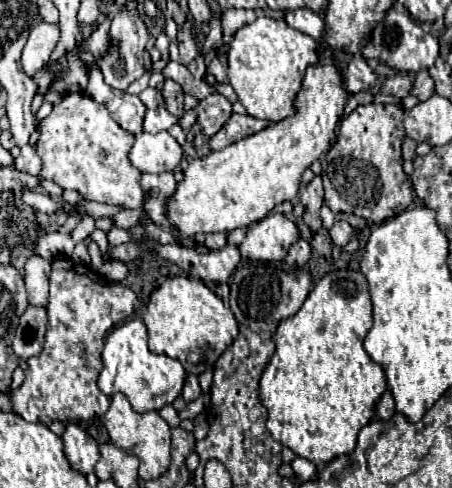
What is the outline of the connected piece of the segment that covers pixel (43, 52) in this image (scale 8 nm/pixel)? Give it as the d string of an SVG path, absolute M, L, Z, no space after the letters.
M41 22L41 24L37 24L37 28L33 28L33 32L29 34L29 40L23 48L23 54L21 54L21 66L27 76L33 76L33 72L37 72L41 66L45 66L57 40L59 40L59 26Z

